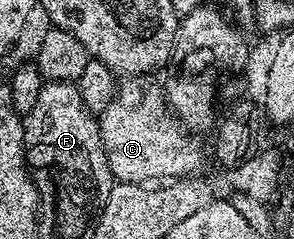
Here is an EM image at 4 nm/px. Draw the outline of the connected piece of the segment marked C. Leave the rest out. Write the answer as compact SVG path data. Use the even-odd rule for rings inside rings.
M125 83L116 90L115 96L100 110L97 126L109 172L118 182L146 184L169 181L192 176L200 170L203 159L200 140L190 137L184 126L174 121L162 98L145 93L137 83Z

